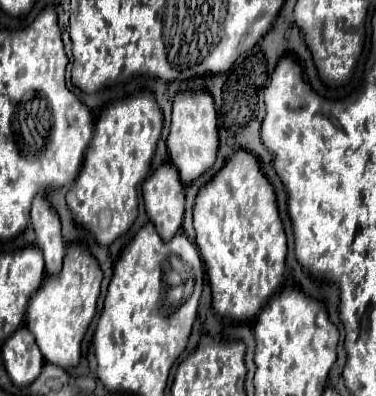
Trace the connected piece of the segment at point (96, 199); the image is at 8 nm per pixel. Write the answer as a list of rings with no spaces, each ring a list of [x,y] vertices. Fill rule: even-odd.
[[[149,91],[115,101],[101,111],[81,173],[67,193],[73,221],[87,229],[97,245],[111,245],[117,237],[127,233],[137,219],[137,187],[149,173],[161,129],[163,115]]]

